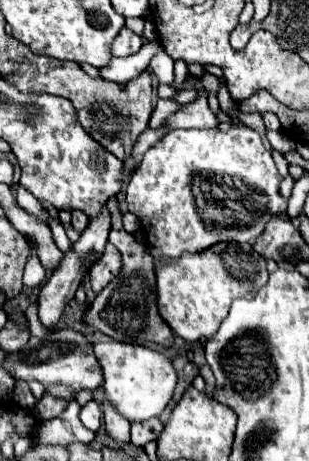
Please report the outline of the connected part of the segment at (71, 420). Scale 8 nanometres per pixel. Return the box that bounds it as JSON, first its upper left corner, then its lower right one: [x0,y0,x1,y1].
[37,401,95,445]

